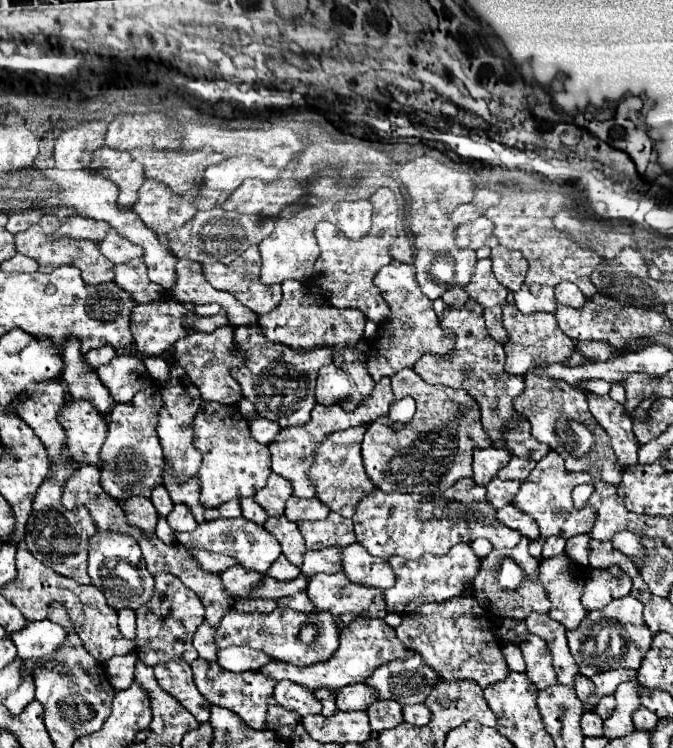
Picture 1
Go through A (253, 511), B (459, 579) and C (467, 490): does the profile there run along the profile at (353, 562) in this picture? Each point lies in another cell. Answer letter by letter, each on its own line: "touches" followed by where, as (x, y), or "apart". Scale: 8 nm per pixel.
A: apart
B: touches (393, 573)
C: touches (369, 552)

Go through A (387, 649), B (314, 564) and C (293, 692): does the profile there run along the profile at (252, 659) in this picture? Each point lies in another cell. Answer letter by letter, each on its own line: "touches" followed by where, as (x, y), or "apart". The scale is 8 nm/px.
A: touches (263, 664)
B: apart
C: apart

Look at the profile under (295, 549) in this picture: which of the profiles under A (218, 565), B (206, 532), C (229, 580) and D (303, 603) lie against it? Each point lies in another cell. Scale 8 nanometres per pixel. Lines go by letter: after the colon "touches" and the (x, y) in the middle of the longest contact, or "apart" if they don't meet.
A: apart
B: touches (274, 538)
C: apart
D: apart

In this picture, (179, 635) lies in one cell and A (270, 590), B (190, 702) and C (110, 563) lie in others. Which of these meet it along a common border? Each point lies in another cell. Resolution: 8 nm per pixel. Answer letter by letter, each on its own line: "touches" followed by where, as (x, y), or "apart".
A: apart
B: touches (172, 660)
C: touches (152, 593)

